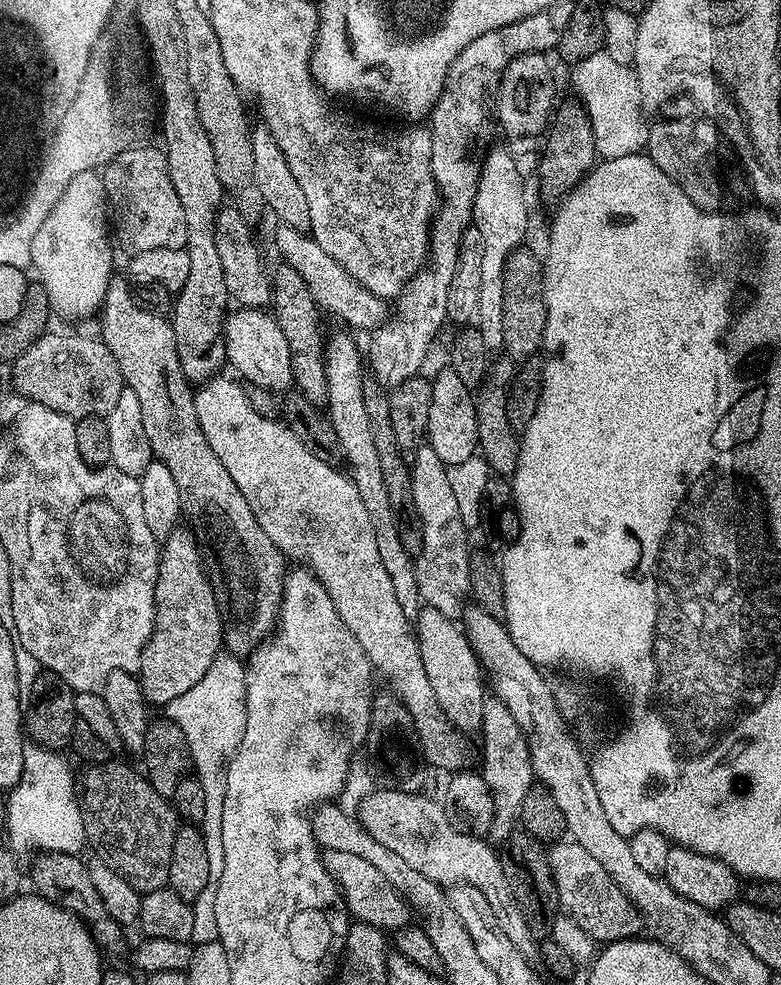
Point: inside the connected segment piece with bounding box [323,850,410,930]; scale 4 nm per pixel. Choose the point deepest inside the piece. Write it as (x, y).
(371, 900)

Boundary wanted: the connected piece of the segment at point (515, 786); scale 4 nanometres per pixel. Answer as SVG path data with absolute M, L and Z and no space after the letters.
M488 694L484 697L479 731L484 732L482 775L492 790L492 801L494 802L494 818L492 819L490 836L493 841L503 842L512 835L522 802L526 798L528 789L534 783L528 740L522 734L522 728L518 726L518 722L514 722L510 710L506 710L506 706L495 694Z

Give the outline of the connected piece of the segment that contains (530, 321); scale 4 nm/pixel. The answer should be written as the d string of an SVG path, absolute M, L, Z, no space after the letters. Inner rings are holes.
M528 246L514 249L506 258L502 298L506 302L506 310L502 310L502 318L504 319L503 351L509 352L516 362L523 362L535 357L541 351L546 330L544 266L541 257L535 256Z

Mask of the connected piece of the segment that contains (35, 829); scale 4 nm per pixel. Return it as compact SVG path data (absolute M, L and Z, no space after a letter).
M29 743L24 749L22 774L7 793L8 826L6 835L12 845L11 851L32 852L36 844L41 853L83 853L86 848L86 821L84 809L78 799L77 781L72 781L72 770L63 755L43 748L41 744Z

